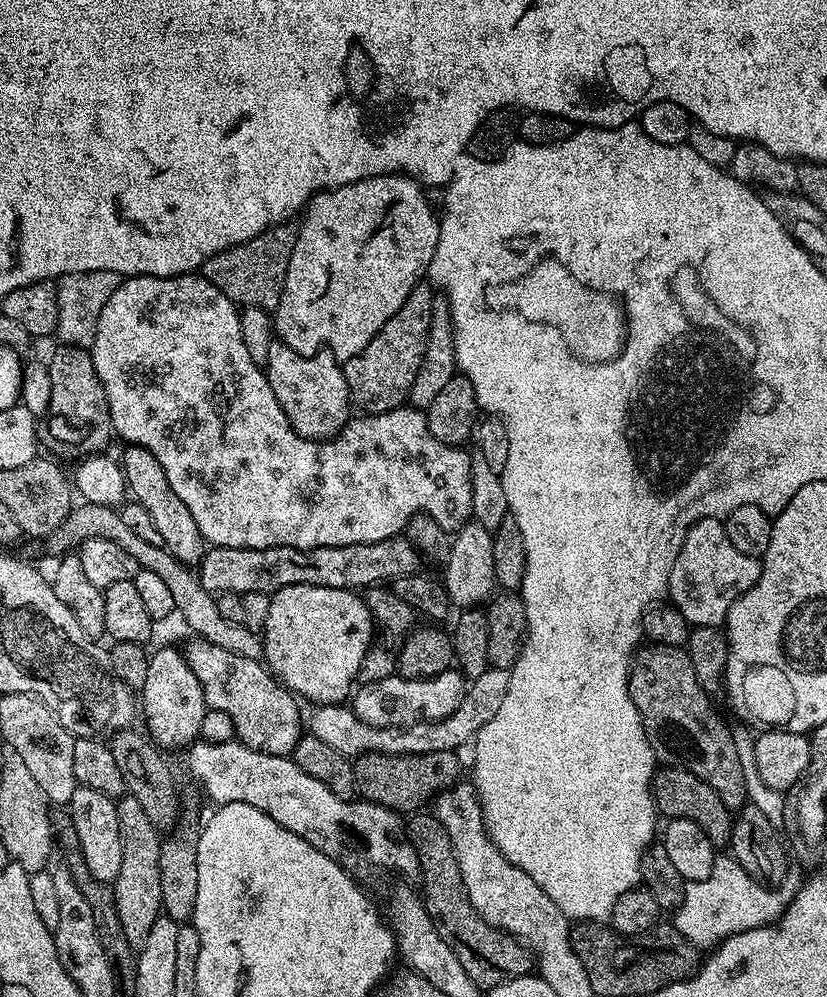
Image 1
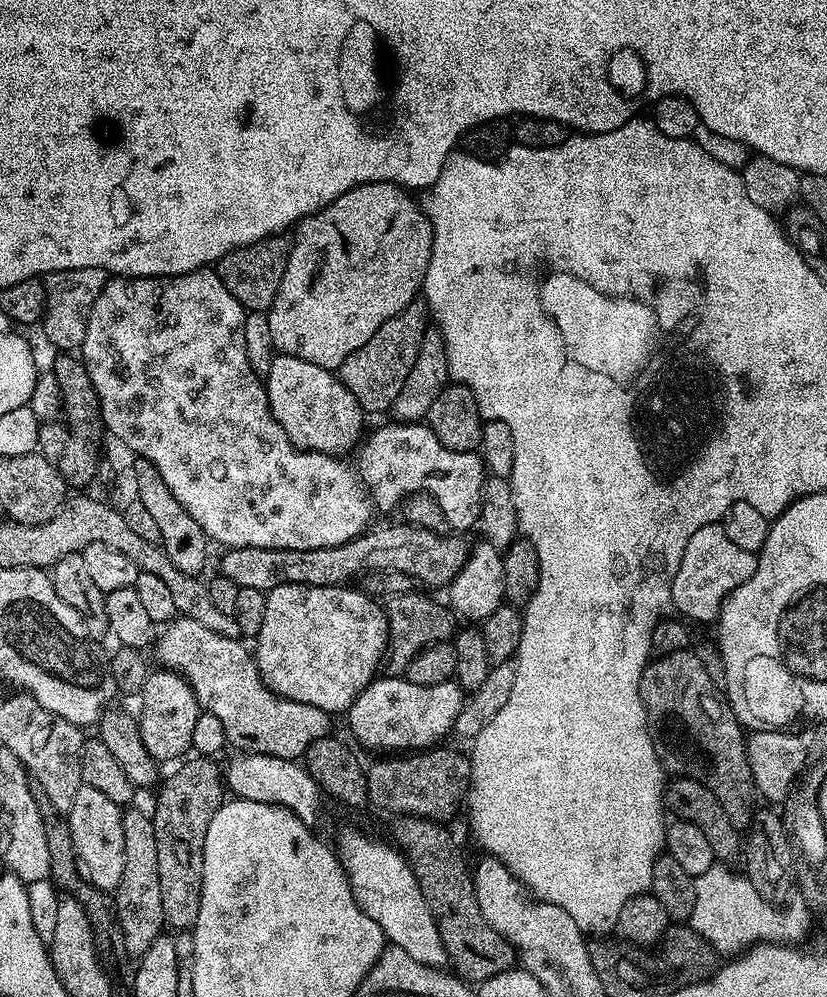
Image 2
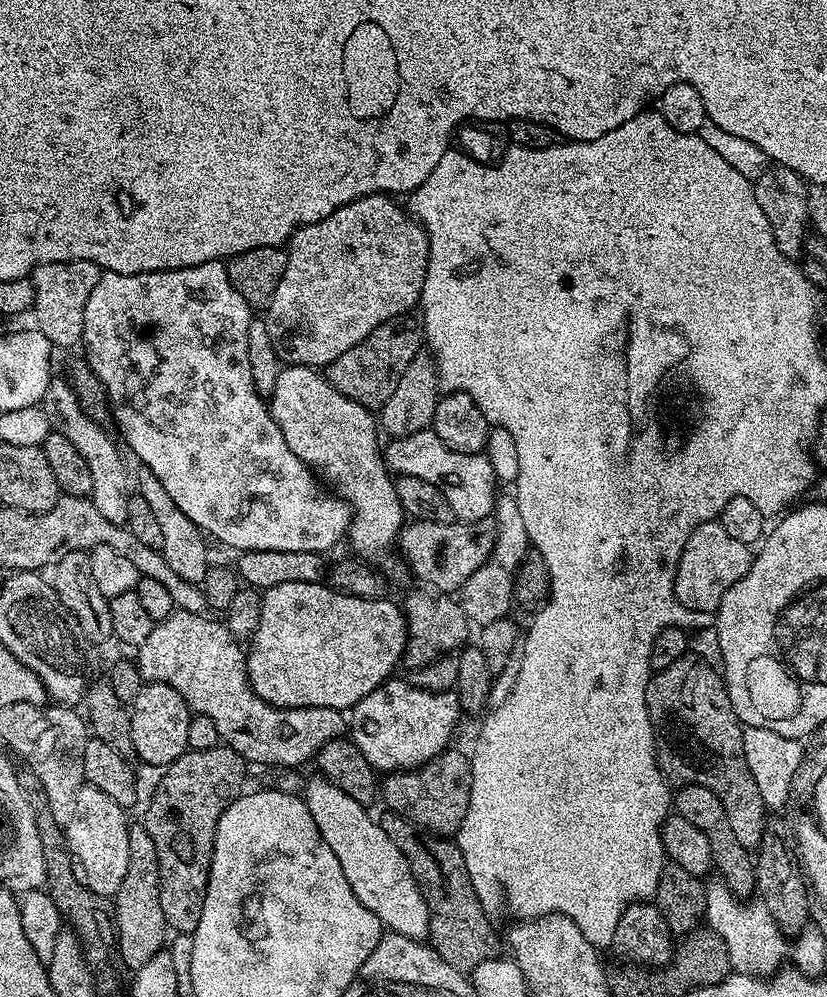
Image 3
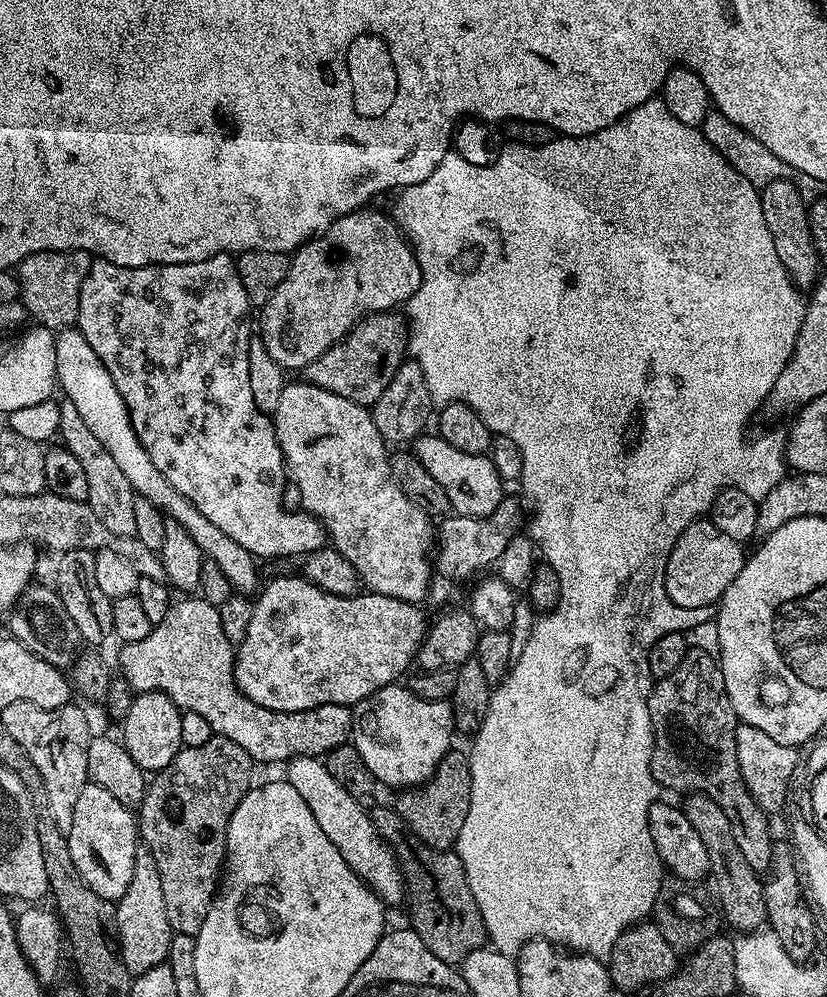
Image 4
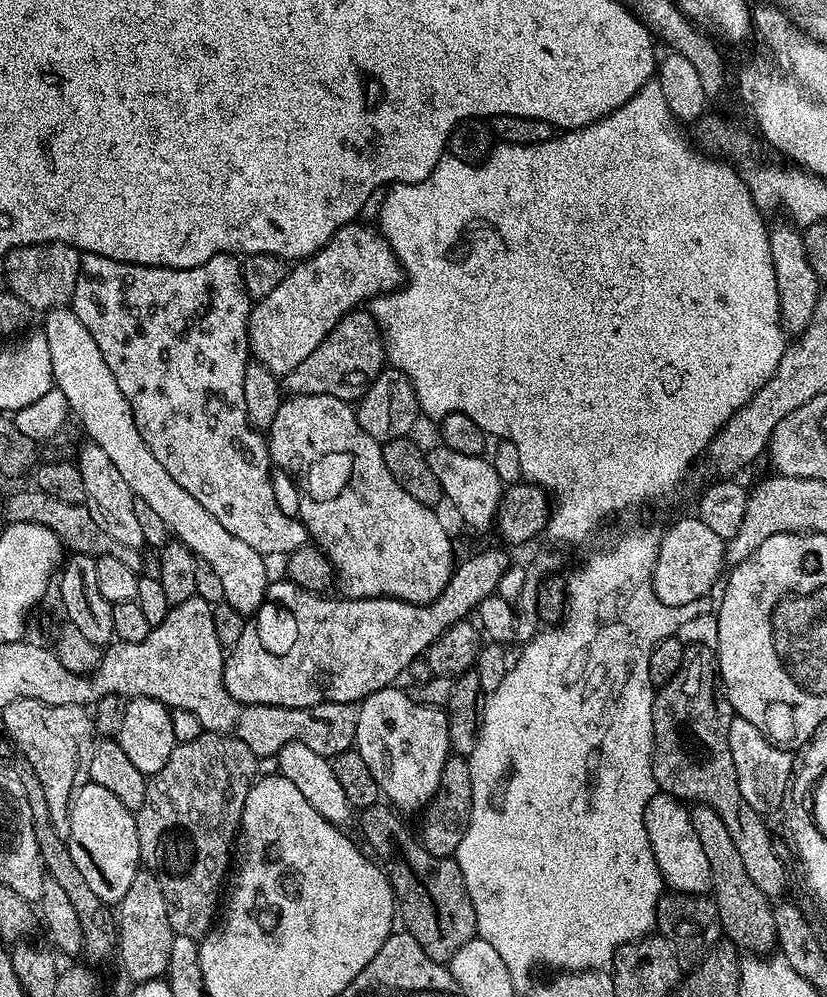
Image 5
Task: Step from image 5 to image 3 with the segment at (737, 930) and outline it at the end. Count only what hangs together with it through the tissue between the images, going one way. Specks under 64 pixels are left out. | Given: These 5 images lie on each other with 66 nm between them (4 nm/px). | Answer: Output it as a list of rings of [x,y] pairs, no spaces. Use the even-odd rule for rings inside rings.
[[[680,784],[677,789],[677,792],[675,789],[674,795],[671,797],[671,807],[674,809],[675,815],[686,818],[686,822],[698,826],[698,830],[702,830],[702,834],[706,834],[706,842],[710,842],[712,867],[715,875],[720,875],[717,876],[719,883],[724,884],[741,898],[755,893],[756,865],[753,853],[744,848],[742,842],[738,842],[733,828],[730,827],[730,822],[726,819],[726,810],[722,810],[722,802],[718,802],[718,798],[712,791],[706,790],[706,786]]]

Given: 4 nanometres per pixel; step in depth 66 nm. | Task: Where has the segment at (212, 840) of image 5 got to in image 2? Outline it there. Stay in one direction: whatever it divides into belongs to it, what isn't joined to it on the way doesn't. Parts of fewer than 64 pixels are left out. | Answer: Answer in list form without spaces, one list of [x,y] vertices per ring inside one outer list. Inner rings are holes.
[[[212,758],[185,759],[180,769],[159,785],[160,793],[156,796],[156,809],[151,809],[154,838],[158,842],[158,878],[162,882],[162,914],[165,925],[172,930],[191,930],[196,926],[198,906],[202,906],[202,850],[206,842],[206,830],[210,818],[220,809],[226,799],[226,788],[216,777],[216,763]]]

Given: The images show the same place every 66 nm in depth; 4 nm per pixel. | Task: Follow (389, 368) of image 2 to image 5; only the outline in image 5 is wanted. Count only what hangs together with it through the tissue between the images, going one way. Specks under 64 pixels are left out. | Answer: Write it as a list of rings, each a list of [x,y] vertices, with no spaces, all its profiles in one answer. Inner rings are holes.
[[[371,311],[348,312],[330,330],[330,334],[309,356],[298,362],[294,370],[283,377],[282,384],[291,395],[330,394],[339,400],[359,401],[386,367],[384,334],[376,324]],[[289,388],[289,389],[288,389]]]

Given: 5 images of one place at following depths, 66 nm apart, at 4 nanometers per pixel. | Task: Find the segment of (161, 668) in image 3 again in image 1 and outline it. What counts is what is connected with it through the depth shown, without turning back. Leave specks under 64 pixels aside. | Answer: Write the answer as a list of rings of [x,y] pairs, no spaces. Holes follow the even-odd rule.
[[[199,638],[189,641],[182,648],[186,662],[198,682],[202,682],[208,707],[223,710],[233,720],[236,740],[250,750],[291,757],[302,735],[302,712],[300,716],[297,697],[260,660],[242,658],[242,654],[222,650],[222,646],[214,646],[214,642]]]

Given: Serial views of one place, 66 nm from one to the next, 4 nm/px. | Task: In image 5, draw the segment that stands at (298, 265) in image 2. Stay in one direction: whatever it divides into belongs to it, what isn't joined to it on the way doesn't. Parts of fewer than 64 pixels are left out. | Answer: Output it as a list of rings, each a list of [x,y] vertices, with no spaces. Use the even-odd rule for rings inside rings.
[[[353,222],[342,226],[315,254],[288,269],[286,278],[266,298],[255,301],[248,316],[248,347],[255,363],[266,366],[277,374],[286,374],[303,362],[311,352],[322,346],[324,339],[338,326],[338,322],[348,312],[357,311],[363,302],[371,302],[376,296],[397,291],[405,283],[404,269],[394,250],[388,245],[387,238],[375,227]]]

